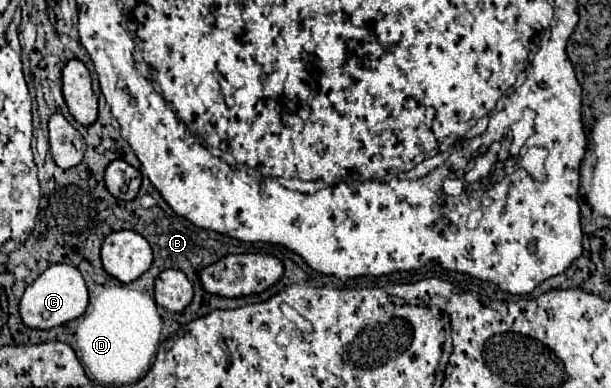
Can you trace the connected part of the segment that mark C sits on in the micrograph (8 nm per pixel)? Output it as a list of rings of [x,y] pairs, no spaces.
[[[55,263],[49,269],[45,269],[27,289],[19,305],[21,319],[31,329],[51,329],[57,325],[63,325],[71,319],[77,319],[87,309],[87,285],[81,277],[81,273],[73,265]]]

